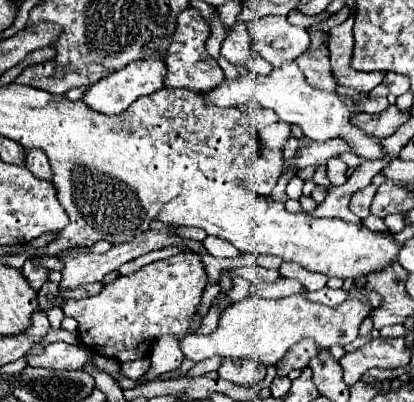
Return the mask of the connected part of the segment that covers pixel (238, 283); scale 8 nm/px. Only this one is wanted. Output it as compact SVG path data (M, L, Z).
M232 274L232 280L234 280L234 286L232 286L232 290L228 292L228 296L232 298L232 300L240 300L240 298L244 298L244 296L250 296L250 284L244 280L244 278L238 278L238 276L234 276Z

